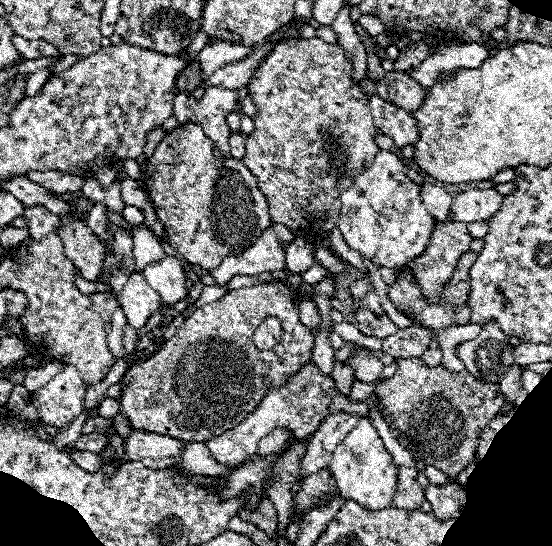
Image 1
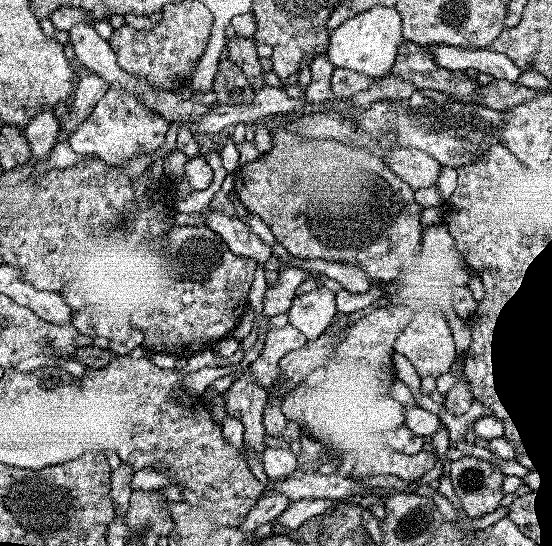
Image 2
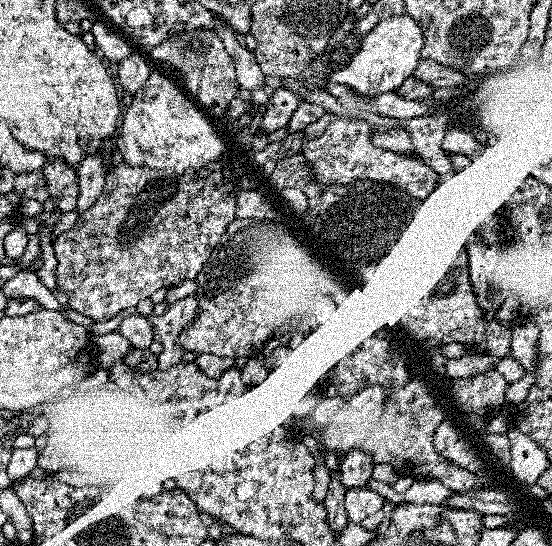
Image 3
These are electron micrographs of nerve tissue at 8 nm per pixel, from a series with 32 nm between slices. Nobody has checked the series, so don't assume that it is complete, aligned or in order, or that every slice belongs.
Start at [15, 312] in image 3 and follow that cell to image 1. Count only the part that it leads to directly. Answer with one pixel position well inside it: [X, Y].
[303, 6]

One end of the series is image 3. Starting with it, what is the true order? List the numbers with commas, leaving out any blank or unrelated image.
3, 1, 2

